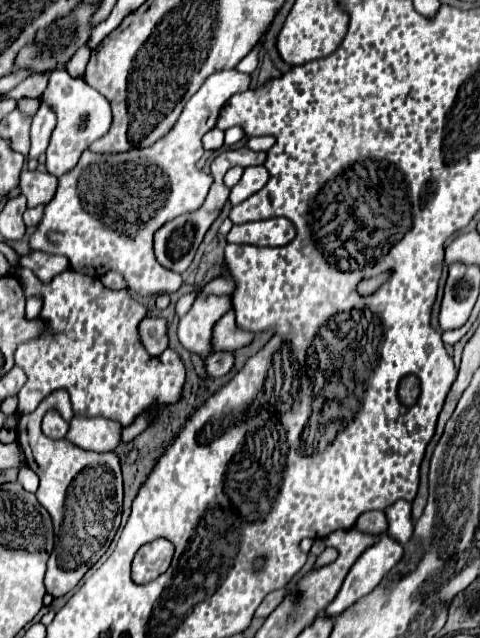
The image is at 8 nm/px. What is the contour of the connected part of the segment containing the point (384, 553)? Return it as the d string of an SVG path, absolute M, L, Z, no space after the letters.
M381 534L377 544L367 548L353 564L339 594L323 610L323 614L335 618L341 612L345 612L345 608L353 606L359 598L373 592L379 586L379 582L391 572L391 568L399 564L401 558L403 558L403 546L391 540L387 534Z

